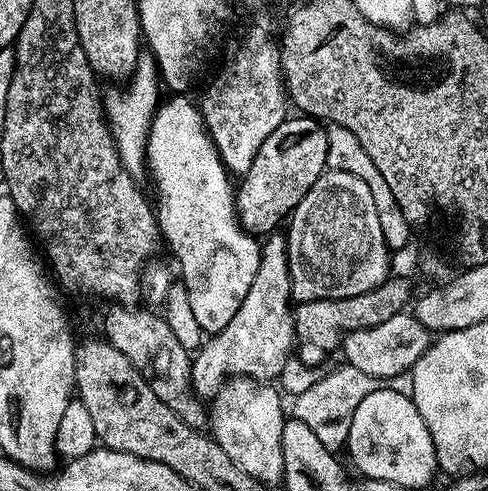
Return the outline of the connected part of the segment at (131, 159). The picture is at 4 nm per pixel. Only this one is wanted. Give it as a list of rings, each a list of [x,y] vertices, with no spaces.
[[[138,59],[132,76],[128,77],[126,84],[129,85],[122,92],[113,92],[109,97],[106,95],[103,100],[105,118],[109,125],[109,132],[112,134],[113,141],[117,147],[121,165],[134,178],[141,178],[141,175],[146,175],[145,147],[149,141],[149,131],[153,125],[153,116],[158,110],[159,101],[162,99],[161,92],[163,93],[162,85],[159,83],[158,65],[152,59],[150,59],[151,61],[145,59]]]

